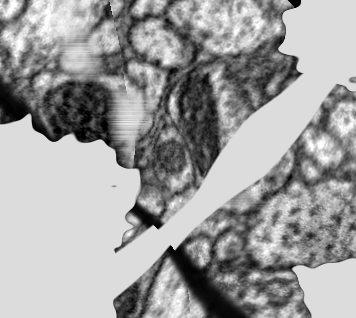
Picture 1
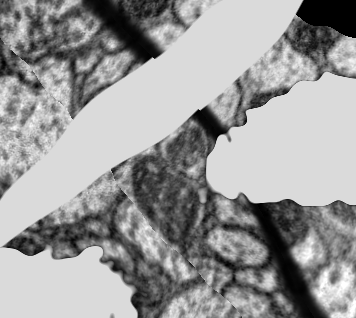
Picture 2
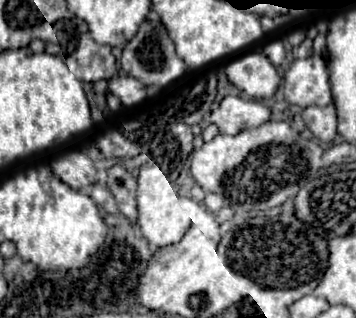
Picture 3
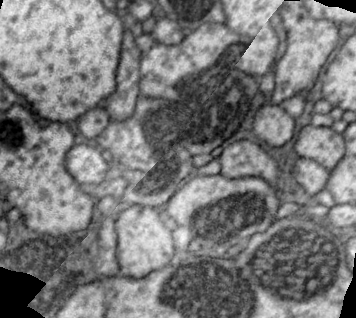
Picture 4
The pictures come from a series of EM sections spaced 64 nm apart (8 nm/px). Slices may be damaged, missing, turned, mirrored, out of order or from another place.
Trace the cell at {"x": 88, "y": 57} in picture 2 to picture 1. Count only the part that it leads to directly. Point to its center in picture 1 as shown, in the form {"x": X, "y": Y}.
{"x": 228, "y": 248}

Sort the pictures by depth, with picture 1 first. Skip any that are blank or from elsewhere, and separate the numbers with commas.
1, 2, 3, 4

